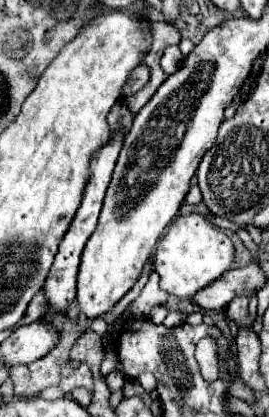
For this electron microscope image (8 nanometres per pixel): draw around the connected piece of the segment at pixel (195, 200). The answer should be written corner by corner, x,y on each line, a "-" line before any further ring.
196,176
192,178
191,187
189,192
185,197
185,202
190,205
197,205
202,201
201,190
198,187
198,182

